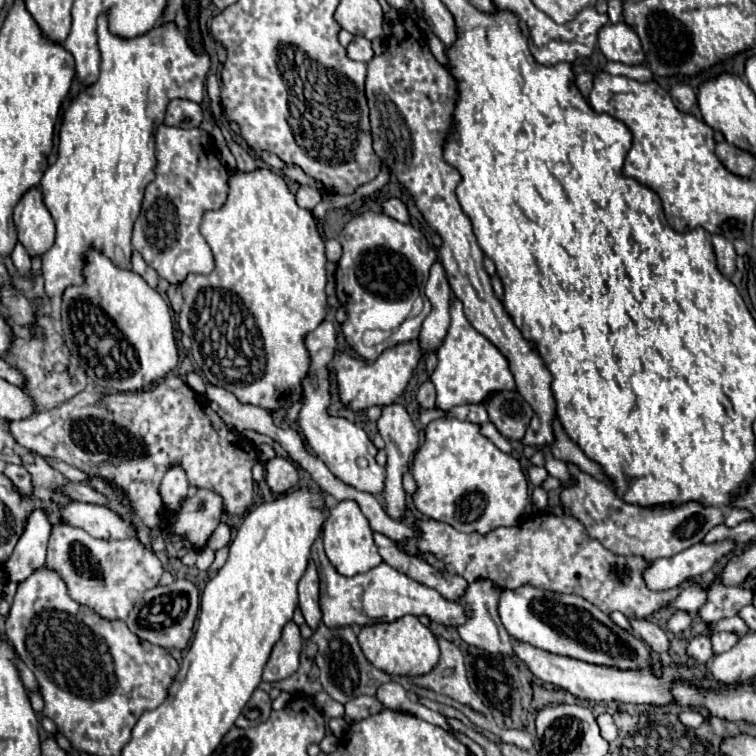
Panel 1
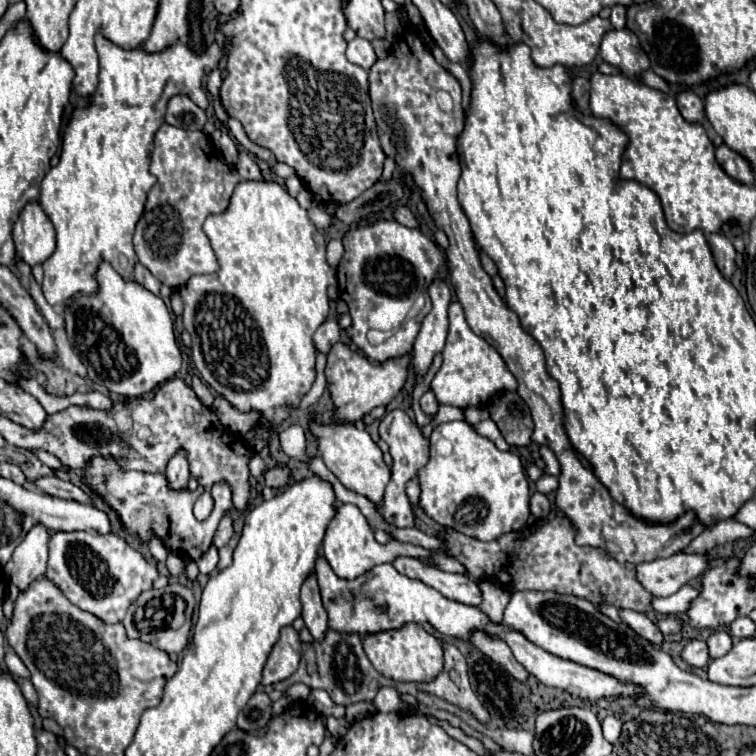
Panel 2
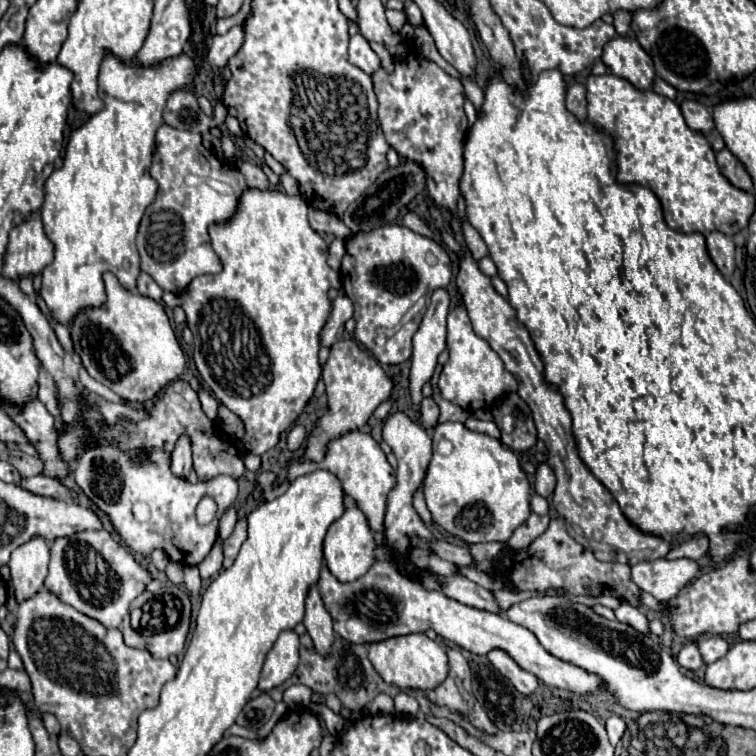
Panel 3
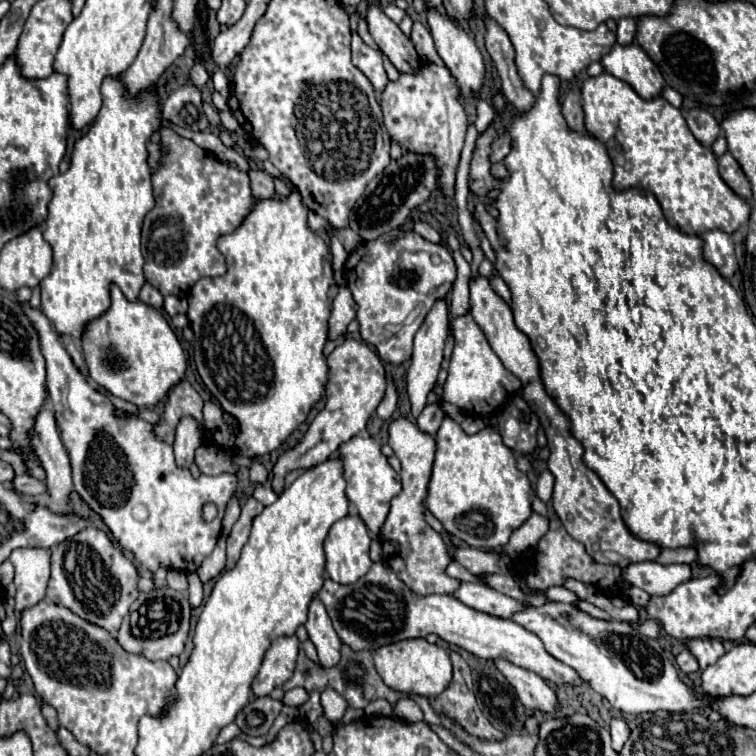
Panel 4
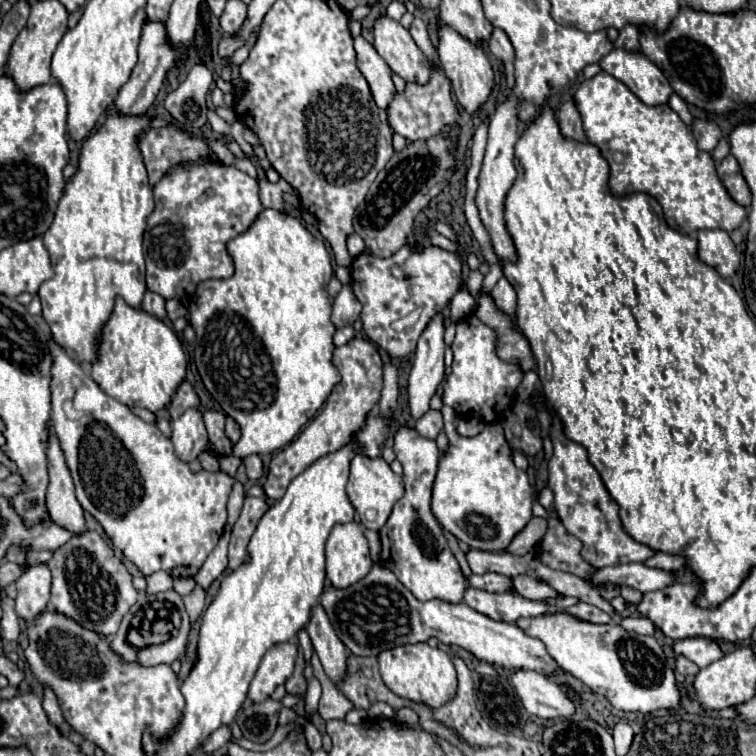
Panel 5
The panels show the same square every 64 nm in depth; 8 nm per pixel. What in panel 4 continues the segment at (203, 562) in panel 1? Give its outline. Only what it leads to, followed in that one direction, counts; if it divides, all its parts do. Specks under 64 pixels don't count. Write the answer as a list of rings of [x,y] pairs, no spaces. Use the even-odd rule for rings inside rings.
[[[221,535],[214,552],[204,560],[204,564],[198,568],[198,578],[202,580],[202,584],[206,584],[208,580],[216,578],[224,566],[226,566],[226,541],[227,536]]]

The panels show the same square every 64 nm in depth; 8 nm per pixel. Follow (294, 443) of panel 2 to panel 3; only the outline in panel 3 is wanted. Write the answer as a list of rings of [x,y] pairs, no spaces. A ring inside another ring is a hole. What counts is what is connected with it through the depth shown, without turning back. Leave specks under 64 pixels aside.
[[[296,424],[296,426],[290,430],[290,434],[288,434],[288,448],[290,448],[290,450],[300,448],[300,444],[304,442],[304,438],[306,438],[304,428],[302,428],[300,424]]]

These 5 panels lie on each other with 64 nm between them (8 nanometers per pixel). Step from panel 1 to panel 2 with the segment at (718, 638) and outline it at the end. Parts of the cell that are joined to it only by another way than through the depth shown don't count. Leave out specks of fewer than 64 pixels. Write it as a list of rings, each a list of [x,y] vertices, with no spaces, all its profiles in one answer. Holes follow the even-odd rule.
[[[714,632],[708,636],[706,644],[708,644],[708,654],[714,660],[714,658],[724,656],[732,648],[732,638],[728,632]]]

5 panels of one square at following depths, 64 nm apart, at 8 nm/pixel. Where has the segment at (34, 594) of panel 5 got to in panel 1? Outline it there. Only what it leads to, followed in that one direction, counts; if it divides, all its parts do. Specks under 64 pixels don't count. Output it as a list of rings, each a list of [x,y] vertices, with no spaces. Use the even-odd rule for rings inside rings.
[[[32,512],[32,516],[28,516],[24,536],[20,536],[10,560],[6,562],[6,574],[12,582],[20,584],[30,574],[44,568],[50,530],[52,524],[44,512]]]

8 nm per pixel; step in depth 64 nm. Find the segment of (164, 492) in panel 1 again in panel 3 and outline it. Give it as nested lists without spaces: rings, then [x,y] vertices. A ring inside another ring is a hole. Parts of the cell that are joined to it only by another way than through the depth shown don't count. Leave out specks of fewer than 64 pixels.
[[[182,434],[172,450],[172,472],[186,478],[190,470],[192,470],[192,442],[186,434]]]

